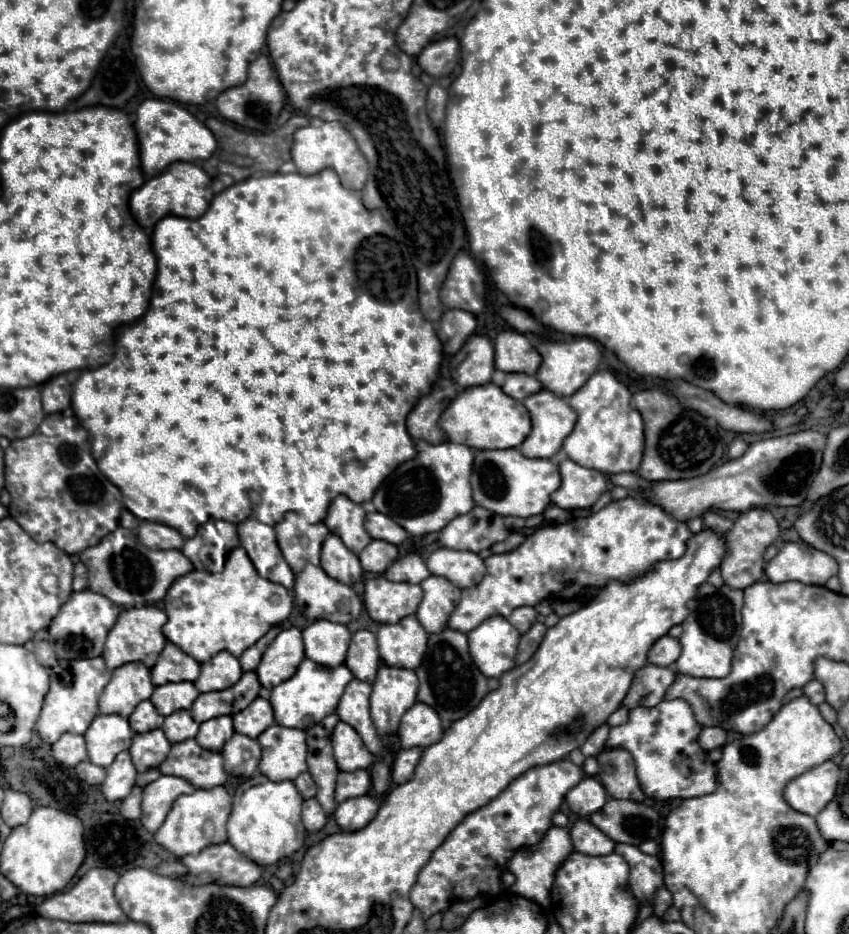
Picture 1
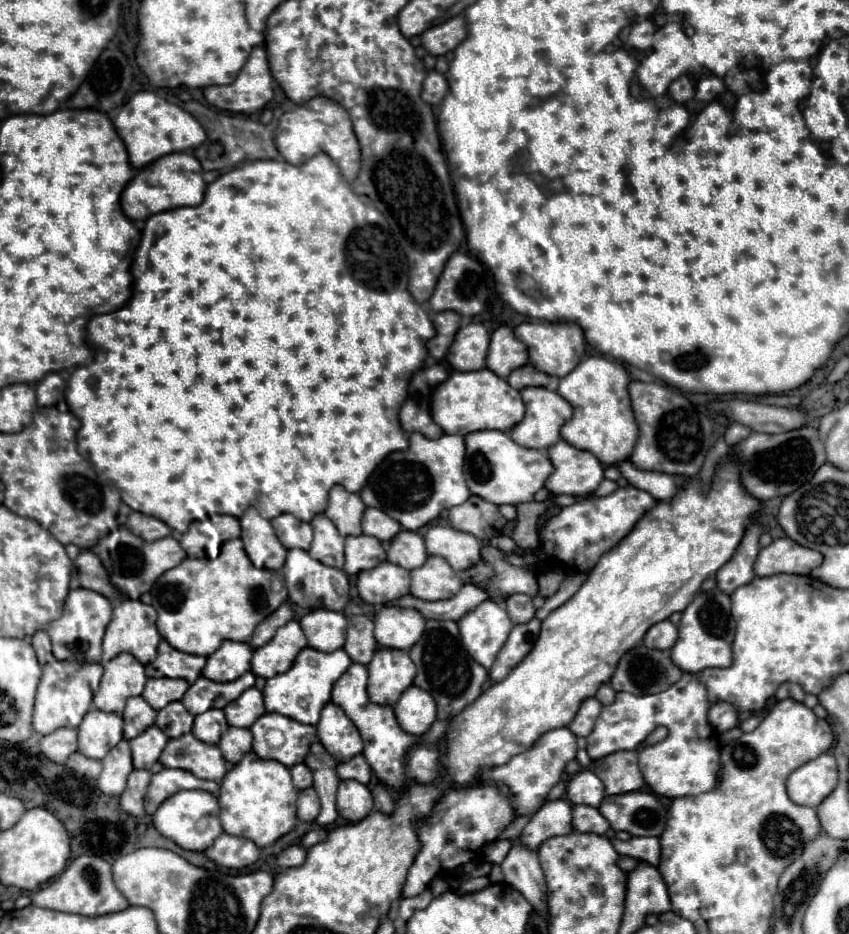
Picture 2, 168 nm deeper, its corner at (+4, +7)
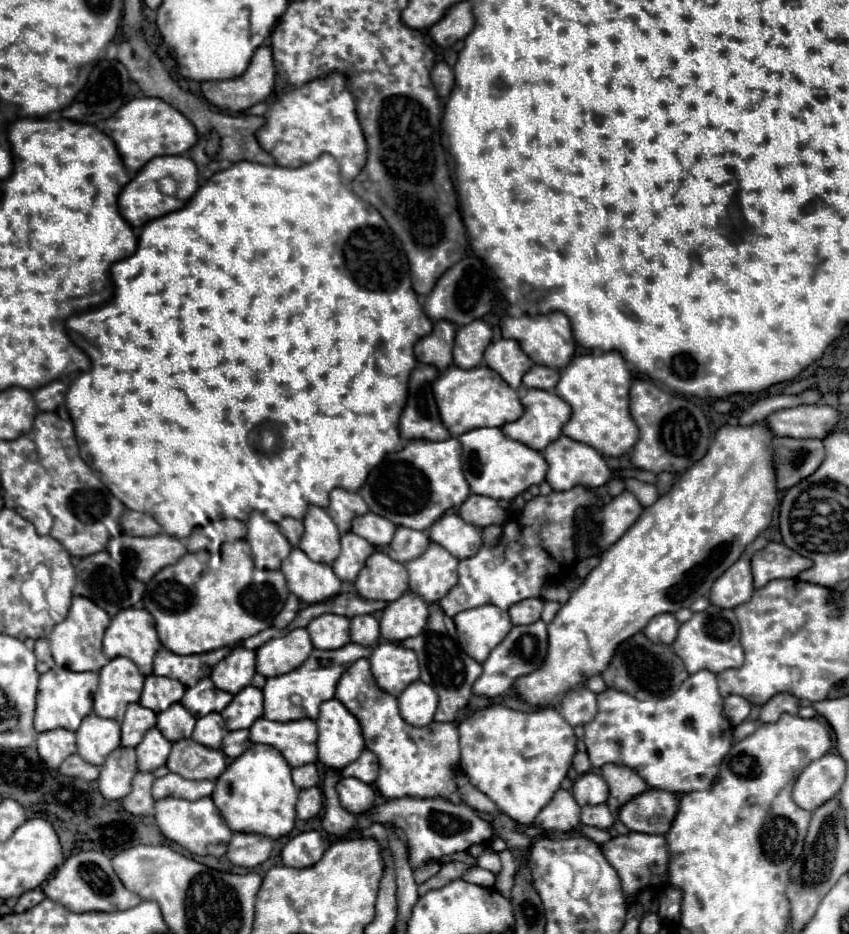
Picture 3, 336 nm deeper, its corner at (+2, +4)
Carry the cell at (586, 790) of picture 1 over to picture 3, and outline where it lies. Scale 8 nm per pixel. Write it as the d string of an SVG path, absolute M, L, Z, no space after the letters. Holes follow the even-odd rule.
M586 772L574 782L572 794L580 806L604 804L608 798L608 784L598 772Z

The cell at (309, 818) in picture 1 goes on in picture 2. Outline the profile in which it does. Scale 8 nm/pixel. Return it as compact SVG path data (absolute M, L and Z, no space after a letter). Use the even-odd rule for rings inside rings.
M312 787L300 791L296 805L298 805L298 819L304 823L312 823L320 813L320 801Z

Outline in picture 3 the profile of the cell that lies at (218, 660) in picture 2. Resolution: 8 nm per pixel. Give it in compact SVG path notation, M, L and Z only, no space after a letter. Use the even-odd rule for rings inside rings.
M234 648L234 652L230 652L230 656L226 656L224 660L220 660L214 666L210 678L214 680L216 688L230 692L230 694L236 694L242 688L252 684L254 660L256 660L254 650Z

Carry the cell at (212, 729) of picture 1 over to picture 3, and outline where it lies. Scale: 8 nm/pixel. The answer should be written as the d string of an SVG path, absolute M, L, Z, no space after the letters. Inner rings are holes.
M210 714L210 716L202 716L196 720L196 728L192 732L192 740L206 746L206 748L214 748L218 750L222 746L222 738L226 732L226 724L222 720L220 714Z

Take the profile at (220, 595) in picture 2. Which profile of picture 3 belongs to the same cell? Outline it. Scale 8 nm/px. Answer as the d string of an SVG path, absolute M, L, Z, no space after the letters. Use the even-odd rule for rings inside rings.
M246 540L226 542L226 550L218 550L216 558L208 550L188 552L176 564L162 568L148 584L144 592L144 608L154 616L158 638L164 648L174 654L202 654L226 644L238 644L238 640L250 638L260 630L272 626L272 620L282 610L288 588L280 570L256 570L252 562L252 548Z

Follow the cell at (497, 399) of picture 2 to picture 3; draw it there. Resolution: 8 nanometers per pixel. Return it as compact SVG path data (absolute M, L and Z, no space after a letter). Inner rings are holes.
M448 366L448 370L432 382L432 390L436 396L442 422L446 424L452 436L460 436L470 428L484 428L484 426L500 428L502 424L508 424L510 420L518 420L518 416L522 416L522 404L518 392L510 388L502 380L502 376L498 376L498 372L490 370L488 366L478 366L470 370Z

